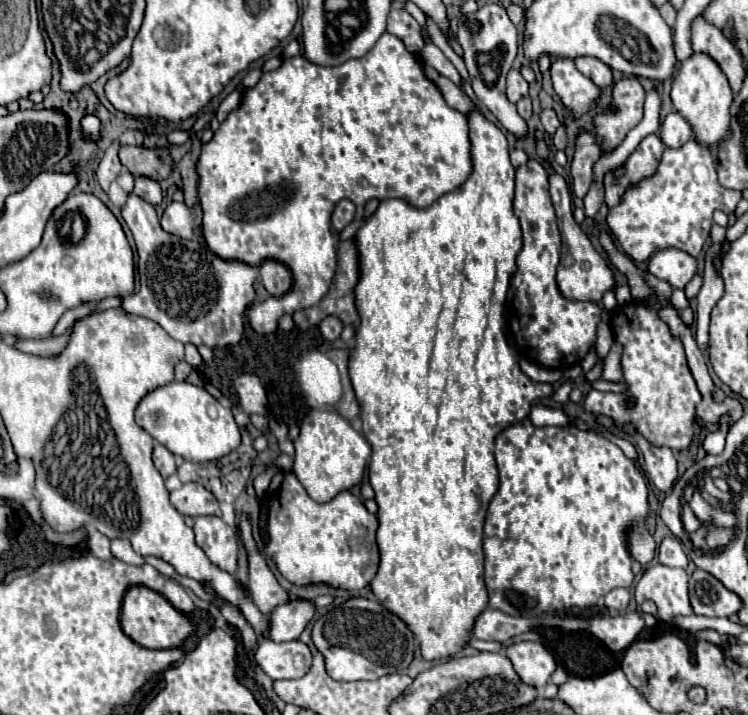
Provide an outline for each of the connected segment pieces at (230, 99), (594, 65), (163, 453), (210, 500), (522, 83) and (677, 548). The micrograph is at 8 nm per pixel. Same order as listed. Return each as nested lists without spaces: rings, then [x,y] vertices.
[[[234,90],[222,101],[216,111],[216,118],[220,123],[240,104],[241,96],[241,92]]]
[[[578,56],[578,58],[574,58],[574,64],[596,86],[602,88],[602,86],[610,86],[612,84],[612,70],[602,60],[592,58],[592,56]]]
[[[162,444],[154,446],[154,464],[156,464],[158,472],[164,478],[168,478],[168,476],[172,476],[176,472],[176,458],[174,458],[174,454],[168,452]]]
[[[188,482],[182,488],[172,490],[170,502],[182,516],[190,516],[190,518],[208,516],[208,514],[222,516],[218,508],[218,500],[202,484],[196,482]]]
[[[510,70],[508,78],[506,78],[506,96],[510,102],[518,102],[522,96],[528,94],[528,82],[522,78],[522,74],[518,70]]]
[[[664,538],[662,540],[662,544],[658,548],[658,560],[664,566],[678,566],[678,568],[688,566],[688,556],[684,554],[680,540],[676,540],[676,538]]]

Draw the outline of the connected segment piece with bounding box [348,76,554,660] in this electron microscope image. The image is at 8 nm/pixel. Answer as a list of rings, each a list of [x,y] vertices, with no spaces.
[[[440,76],[440,80],[436,80],[434,84],[436,84],[438,90],[442,92],[446,104],[448,104],[450,108],[454,108],[454,110],[466,114],[466,118],[468,118],[472,174],[468,176],[468,180],[466,180],[460,188],[456,188],[456,190],[452,190],[452,192],[440,196],[436,202],[432,202],[432,204],[426,206],[426,208],[410,206],[406,200],[382,200],[380,206],[378,206],[378,210],[376,210],[376,212],[374,212],[374,214],[362,224],[362,228],[354,234],[354,242],[356,242],[358,258],[360,258],[360,278],[358,278],[358,284],[356,284],[356,288],[354,288],[354,292],[356,292],[356,310],[358,310],[358,316],[360,316],[360,326],[356,328],[356,346],[350,350],[350,360],[348,360],[350,382],[352,382],[352,388],[354,388],[356,400],[358,400],[358,404],[360,404],[362,434],[364,434],[364,438],[366,438],[366,440],[370,442],[370,446],[372,446],[372,458],[370,458],[370,464],[368,464],[368,480],[370,480],[370,486],[372,486],[372,490],[374,490],[374,494],[376,494],[374,500],[376,500],[376,504],[378,504],[378,522],[380,522],[378,532],[376,532],[376,544],[378,544],[378,548],[380,548],[380,566],[378,566],[378,572],[376,572],[374,580],[370,582],[370,588],[372,588],[374,596],[382,602],[382,606],[384,606],[386,610],[390,610],[392,614],[396,614],[396,616],[398,616],[398,618],[400,618],[400,620],[412,630],[416,642],[420,644],[420,654],[422,654],[424,660],[450,658],[450,656],[458,654],[464,646],[468,646],[468,642],[470,642],[470,638],[472,638],[474,622],[476,622],[476,618],[482,614],[482,610],[488,606],[488,592],[486,592],[486,584],[484,584],[484,548],[482,548],[482,530],[484,530],[484,518],[486,518],[488,504],[490,504],[490,500],[494,498],[494,494],[498,492],[498,468],[496,468],[496,462],[494,462],[494,438],[496,438],[504,428],[508,428],[508,424],[516,424],[516,420],[526,420],[528,414],[530,414],[532,400],[536,400],[536,398],[540,398],[540,396],[552,396],[552,394],[554,394],[554,388],[552,388],[552,386],[548,386],[548,384],[536,384],[536,382],[532,382],[532,380],[520,370],[520,364],[518,364],[518,360],[512,356],[512,350],[510,350],[511,346],[506,337],[510,331],[508,324],[506,324],[507,320],[505,317],[504,302],[506,301],[506,290],[508,290],[508,280],[512,278],[512,272],[516,272],[516,256],[518,256],[518,252],[520,252],[520,248],[522,248],[522,232],[520,232],[520,224],[518,224],[518,220],[516,220],[516,216],[514,216],[514,212],[512,212],[512,196],[514,196],[514,166],[510,164],[510,152],[508,152],[506,136],[502,134],[502,130],[496,128],[496,124],[492,124],[490,120],[484,118],[484,114],[474,106],[474,102],[470,100],[470,96],[468,96],[458,84],[454,84],[452,80],[448,80],[448,78],[444,78],[444,76]]]

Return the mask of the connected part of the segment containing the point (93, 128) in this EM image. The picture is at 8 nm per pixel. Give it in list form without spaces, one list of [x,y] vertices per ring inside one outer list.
[[[84,116],[84,120],[82,120],[82,128],[84,128],[84,132],[92,138],[92,140],[98,140],[98,134],[100,134],[100,120],[96,118],[96,116]]]

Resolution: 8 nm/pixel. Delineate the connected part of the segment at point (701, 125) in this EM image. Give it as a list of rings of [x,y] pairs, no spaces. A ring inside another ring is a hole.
[[[694,52],[690,58],[680,62],[678,72],[672,80],[670,98],[676,112],[680,112],[692,124],[696,140],[708,144],[710,150],[716,154],[716,144],[720,144],[720,140],[728,136],[728,124],[730,124],[728,108],[732,104],[730,84],[718,62],[704,52]]]

